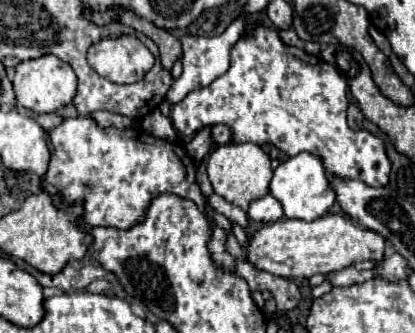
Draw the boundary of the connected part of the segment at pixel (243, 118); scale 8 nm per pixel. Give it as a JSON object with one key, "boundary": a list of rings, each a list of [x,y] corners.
{"boundary":[[[256,26],[250,34],[242,34],[232,46],[228,72],[216,78],[210,86],[190,92],[182,102],[172,106],[170,118],[176,132],[182,136],[192,136],[206,126],[226,124],[232,130],[232,142],[254,142],[260,146],[272,144],[288,156],[296,156],[300,152],[318,154],[324,160],[324,168],[330,176],[338,176],[342,180],[360,180],[368,186],[386,186],[392,164],[386,154],[384,140],[368,130],[352,130],[346,122],[346,108],[348,84],[334,66],[318,56],[306,54],[300,48],[284,44],[274,28]]]}

